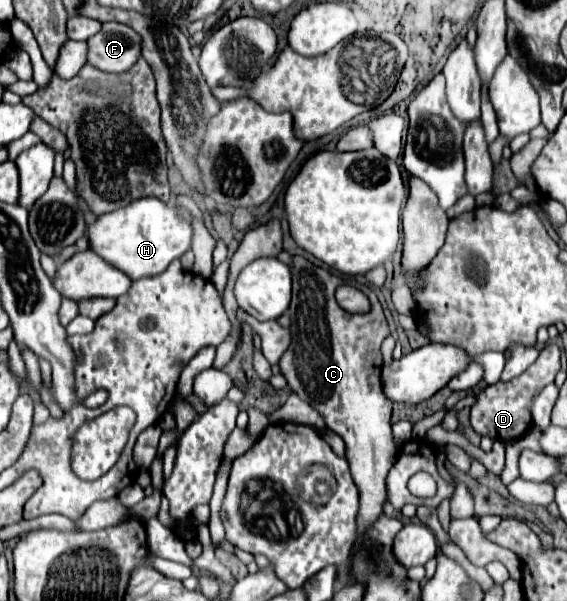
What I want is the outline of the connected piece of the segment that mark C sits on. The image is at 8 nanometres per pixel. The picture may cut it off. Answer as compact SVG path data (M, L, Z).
M294 256L294 262L292 262L292 304L290 304L290 310L288 310L288 312L290 312L290 318L292 318L292 324L290 324L292 344L290 344L290 348L286 350L286 354L282 356L282 360L280 360L280 368L282 368L284 378L288 380L288 386L292 388L292 392L296 392L296 394L298 394L304 402L308 402L310 406L314 406L314 408L324 416L328 428L330 428L332 432L336 432L338 436L342 436L342 440L346 442L346 460L348 460L348 464L350 464L352 478L354 478L354 482L356 482L356 486L358 486L358 490L360 490L360 510L358 510L358 520L356 520L356 522L358 522L358 536L356 536L356 542L354 542L354 546L352 546L352 550L356 550L356 546L360 546L360 538L364 538L364 534L368 532L368 522L376 522L376 518L380 518L380 514L384 514L384 502L386 502L386 498L388 498L388 494L386 494L386 474L388 474L388 470L390 470L390 468L394 466L394 462L396 462L398 448L396 448L396 444L394 444L394 440L392 440L392 428L390 428L392 402L384 396L384 392L382 392L382 382L380 382L380 370L382 370L380 344L382 344L382 340L390 334L388 322L386 322L386 318L384 318L384 312L382 312L382 306L380 306L376 294L374 294L368 286L362 286L362 292L364 292L364 294L368 296L368 300L370 300L370 310L368 310L366 314L350 314L350 312L342 310L342 308L338 306L336 298L334 298L336 288L342 286L342 284L344 284L342 278L330 274L328 270L324 272L322 268L314 266L312 262L308 262L308 260L302 258L302 256Z

